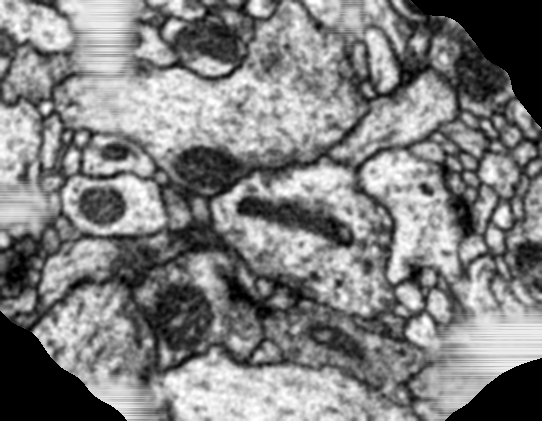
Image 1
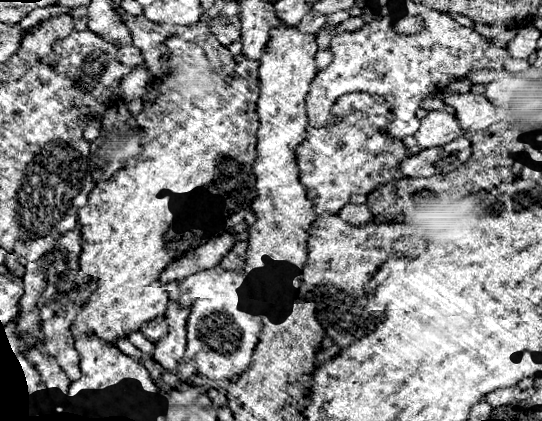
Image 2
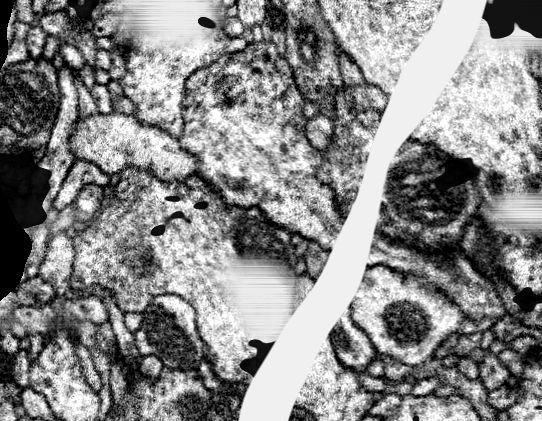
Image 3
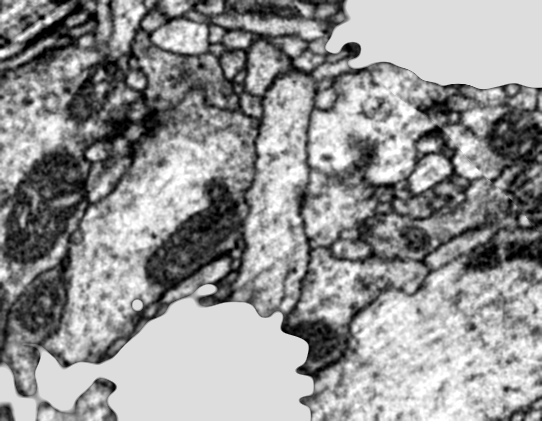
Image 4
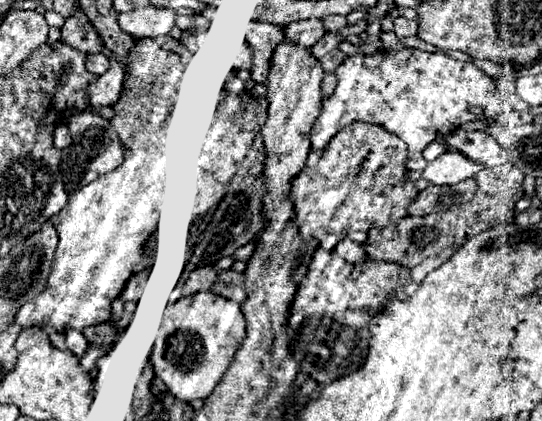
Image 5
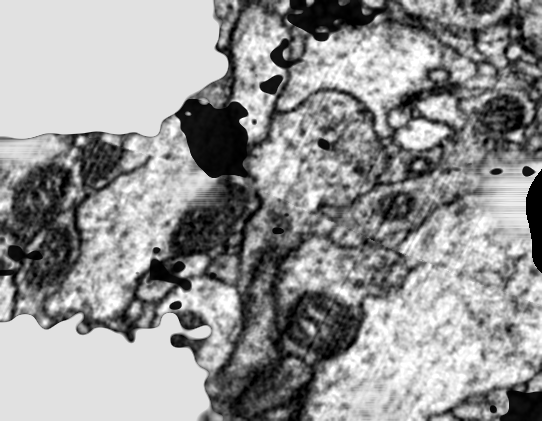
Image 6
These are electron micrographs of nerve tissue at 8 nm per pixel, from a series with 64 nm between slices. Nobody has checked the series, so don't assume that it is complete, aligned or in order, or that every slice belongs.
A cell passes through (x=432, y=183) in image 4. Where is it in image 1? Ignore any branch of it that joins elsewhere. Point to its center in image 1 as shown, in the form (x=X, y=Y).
(x=421, y=331)

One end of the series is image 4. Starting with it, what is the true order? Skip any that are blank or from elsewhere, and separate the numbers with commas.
4, 2, 5, 6, 3, 1

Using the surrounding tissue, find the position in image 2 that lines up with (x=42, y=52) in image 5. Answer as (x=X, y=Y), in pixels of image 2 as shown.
(x=71, y=49)

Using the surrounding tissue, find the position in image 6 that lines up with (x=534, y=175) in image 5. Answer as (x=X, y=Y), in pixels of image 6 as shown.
(x=496, y=140)

